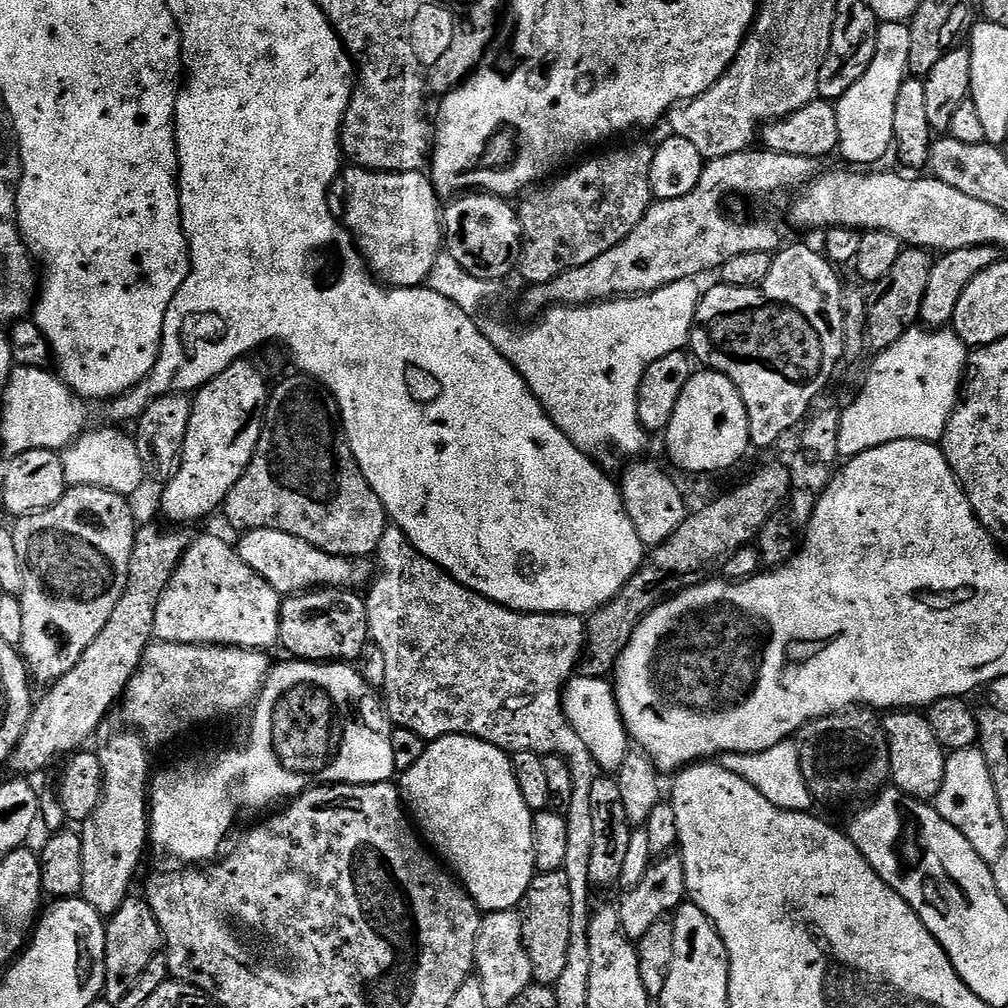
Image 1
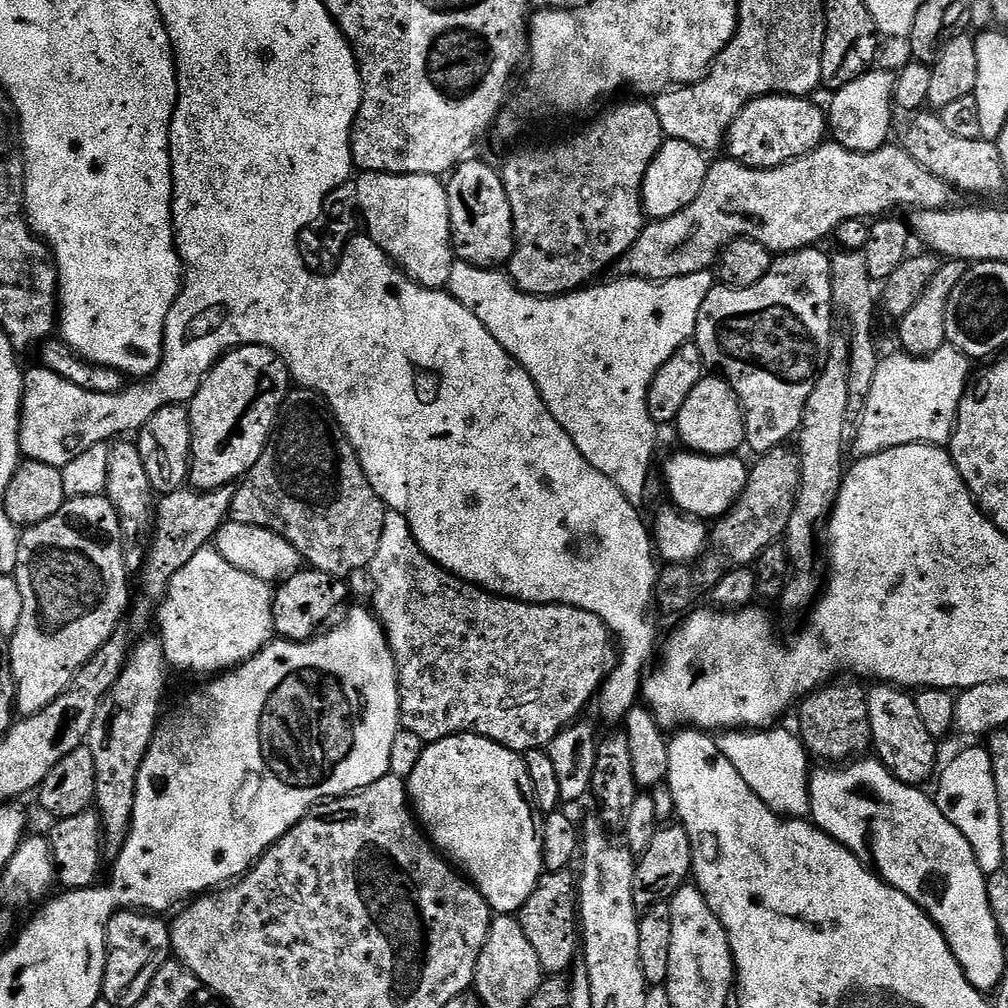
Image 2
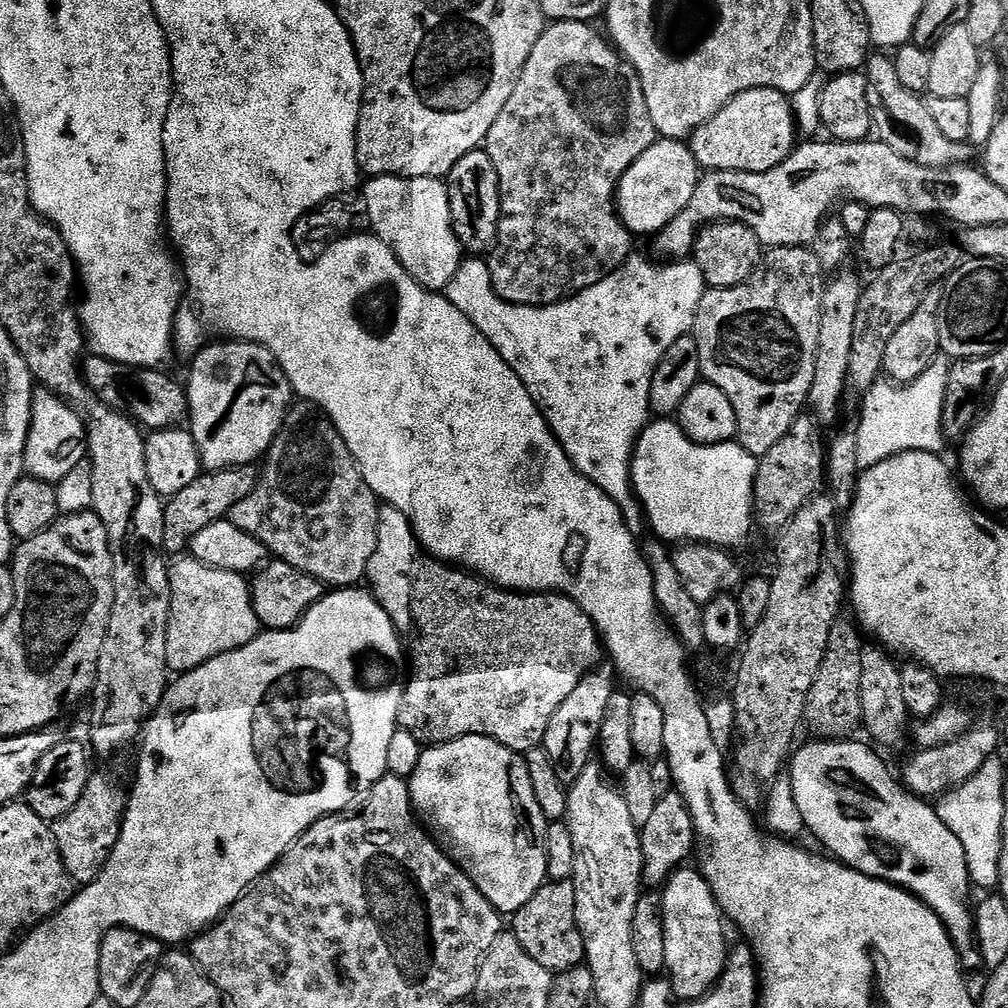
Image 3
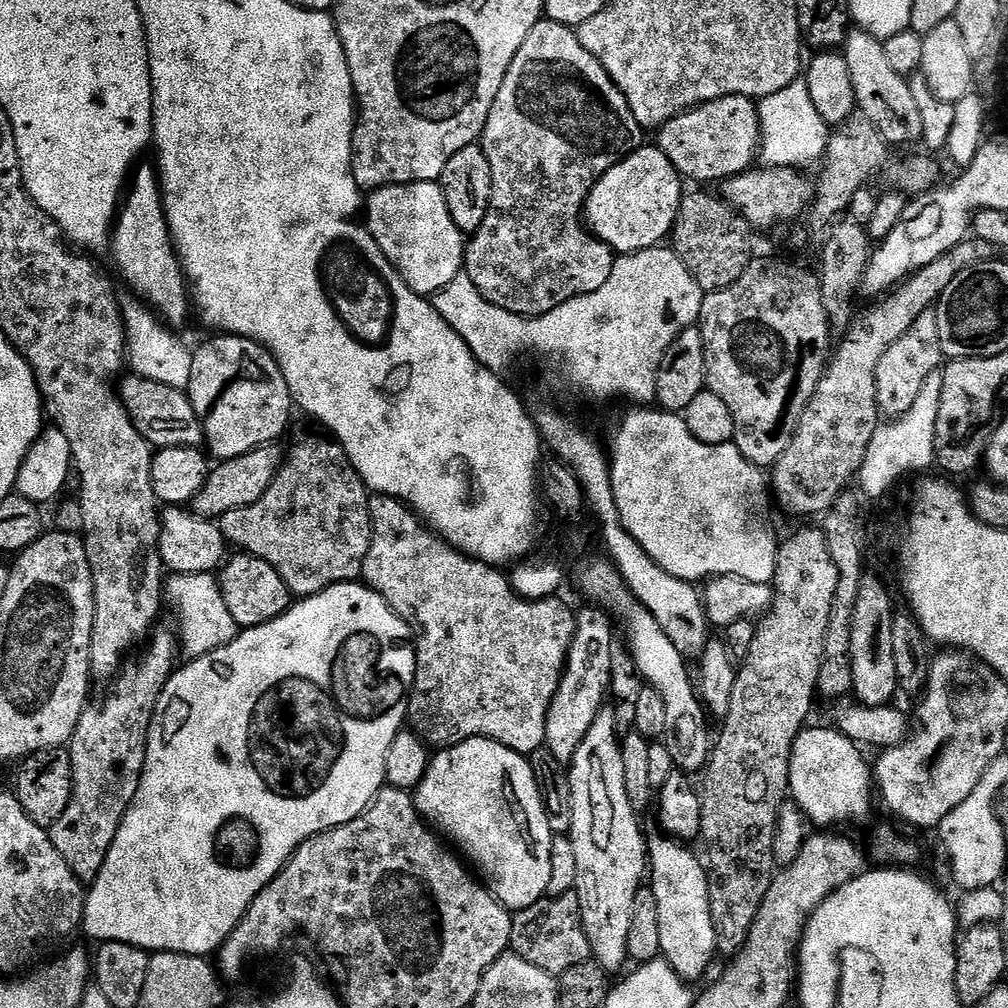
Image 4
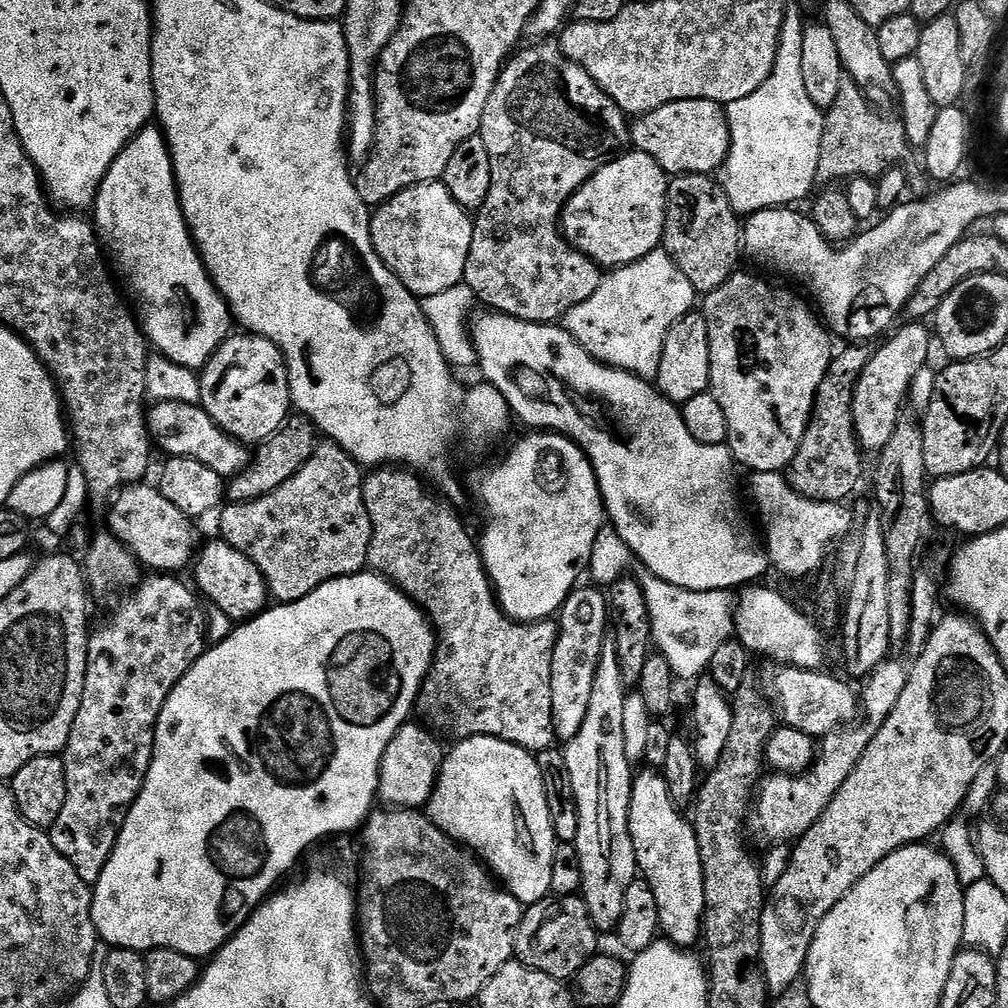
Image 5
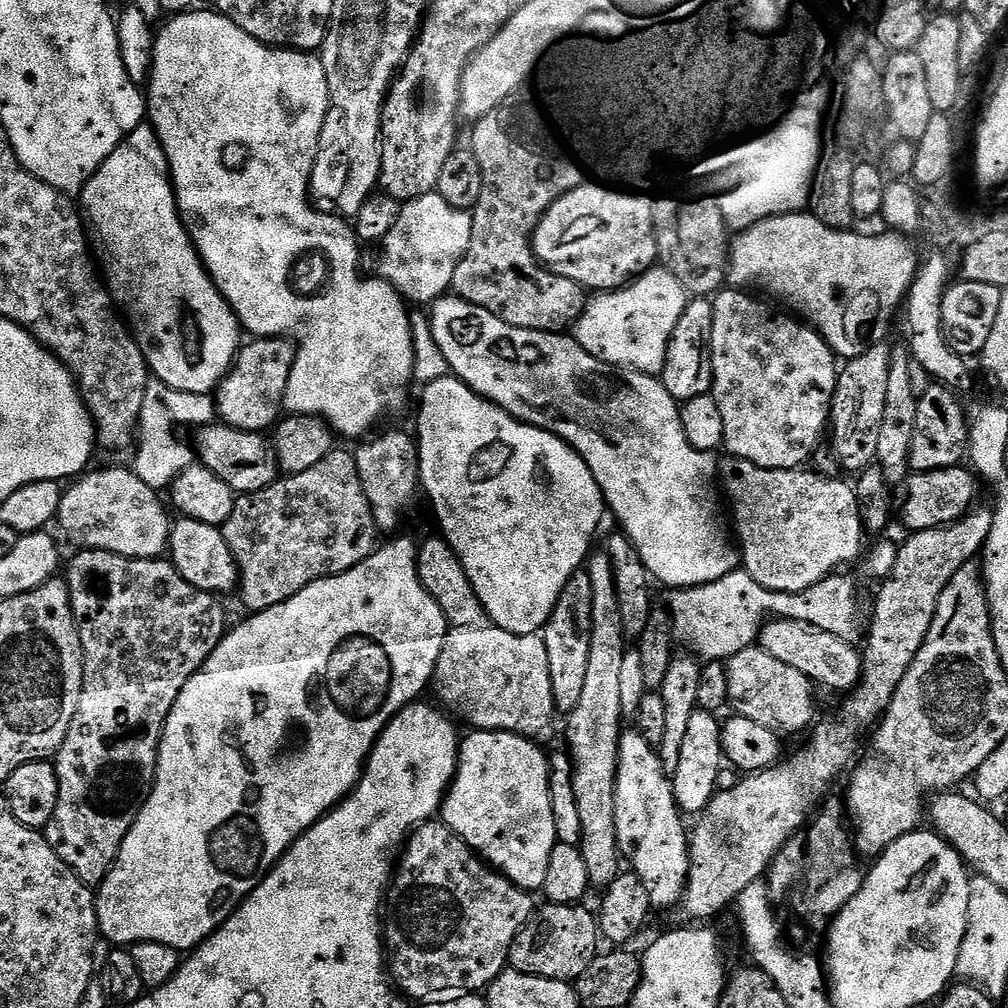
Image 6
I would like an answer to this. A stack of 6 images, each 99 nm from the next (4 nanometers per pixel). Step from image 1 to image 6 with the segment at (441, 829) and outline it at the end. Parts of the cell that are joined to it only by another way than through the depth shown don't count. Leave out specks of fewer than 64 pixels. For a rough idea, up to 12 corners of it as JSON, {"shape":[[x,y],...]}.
{"shape":[[459,741],[442,823],[529,894],[557,844],[548,756]]}

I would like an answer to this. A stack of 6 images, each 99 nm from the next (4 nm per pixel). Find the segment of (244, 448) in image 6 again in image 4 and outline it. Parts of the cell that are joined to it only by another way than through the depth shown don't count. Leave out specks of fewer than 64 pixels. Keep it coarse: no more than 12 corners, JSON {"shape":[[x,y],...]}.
{"shape":[[135,374],[118,391],[153,449],[200,448],[187,391]]}

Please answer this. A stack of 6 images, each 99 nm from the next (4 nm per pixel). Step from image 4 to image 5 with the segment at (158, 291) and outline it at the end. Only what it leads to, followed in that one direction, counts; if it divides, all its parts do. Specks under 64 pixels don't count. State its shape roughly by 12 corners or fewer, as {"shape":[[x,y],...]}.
{"shape":[[149,126],[100,183],[94,227],[147,343],[203,370],[230,309]]}

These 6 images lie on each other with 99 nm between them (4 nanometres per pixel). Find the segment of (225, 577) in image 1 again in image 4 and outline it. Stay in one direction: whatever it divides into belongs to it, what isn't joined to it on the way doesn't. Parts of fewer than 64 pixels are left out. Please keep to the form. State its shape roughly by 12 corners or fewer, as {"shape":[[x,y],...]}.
{"shape":[[213,573],[173,575],[183,655],[220,649],[240,629]]}

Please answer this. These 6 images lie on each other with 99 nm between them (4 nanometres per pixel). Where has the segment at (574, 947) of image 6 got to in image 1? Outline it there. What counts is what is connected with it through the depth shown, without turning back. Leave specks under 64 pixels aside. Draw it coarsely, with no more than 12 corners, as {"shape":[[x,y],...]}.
{"shape":[[570,878],[532,879],[524,945],[537,984],[556,985],[570,954]]}

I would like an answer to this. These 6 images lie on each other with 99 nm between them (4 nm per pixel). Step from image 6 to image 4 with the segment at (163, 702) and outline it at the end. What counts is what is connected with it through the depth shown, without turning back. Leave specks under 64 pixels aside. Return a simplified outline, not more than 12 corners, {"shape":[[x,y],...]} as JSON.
{"shape":[[157,626],[70,741],[54,850],[85,886],[138,794],[182,641]]}

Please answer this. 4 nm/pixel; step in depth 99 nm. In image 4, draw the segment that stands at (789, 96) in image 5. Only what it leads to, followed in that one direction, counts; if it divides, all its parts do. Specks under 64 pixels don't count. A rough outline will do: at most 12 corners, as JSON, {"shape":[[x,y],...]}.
{"shape":[[804,78],[759,101],[758,156],[804,170],[828,149],[829,124]]}

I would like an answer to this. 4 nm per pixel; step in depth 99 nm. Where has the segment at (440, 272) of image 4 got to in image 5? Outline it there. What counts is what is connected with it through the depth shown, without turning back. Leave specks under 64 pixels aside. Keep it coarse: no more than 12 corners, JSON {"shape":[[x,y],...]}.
{"shape":[[443,182],[371,213],[378,258],[417,298],[461,287],[473,217]]}

